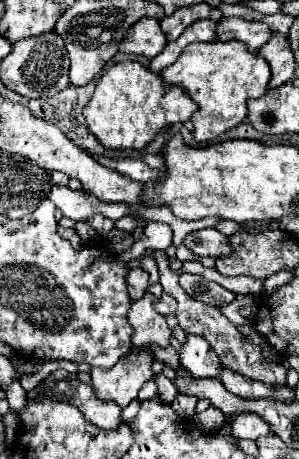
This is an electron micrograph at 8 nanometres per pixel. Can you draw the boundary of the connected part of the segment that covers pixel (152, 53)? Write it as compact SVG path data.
M148 17L140 19L140 23L134 23L128 31L128 35L120 43L122 53L134 53L134 55L144 55L144 57L156 57L164 45L168 43L166 35L162 37L160 21Z

